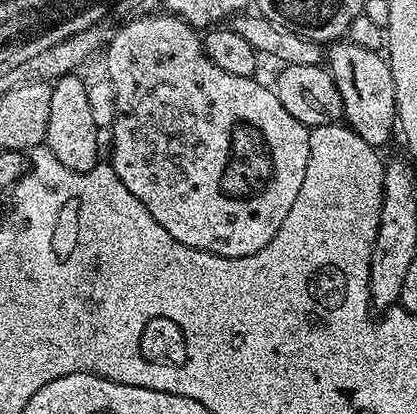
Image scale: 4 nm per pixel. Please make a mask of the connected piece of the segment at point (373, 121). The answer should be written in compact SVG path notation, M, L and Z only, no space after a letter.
M349 39L333 42L325 50L324 57L336 83L336 91L340 91L345 124L352 131L356 131L356 135L360 135L364 143L375 147L388 144L398 125L396 83L392 83L389 60L379 50L360 47Z

